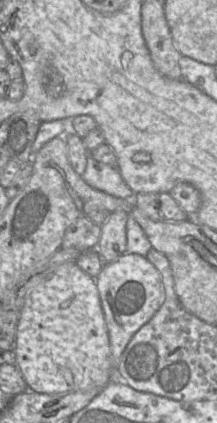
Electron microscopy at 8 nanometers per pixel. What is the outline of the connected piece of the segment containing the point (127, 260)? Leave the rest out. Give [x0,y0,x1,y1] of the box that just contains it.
[95,253,162,368]

